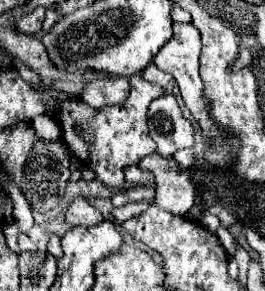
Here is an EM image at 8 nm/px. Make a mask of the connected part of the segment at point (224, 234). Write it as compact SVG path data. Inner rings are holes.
M219 228L219 230L217 230L217 238L219 238L221 246L223 246L229 254L235 254L239 242L237 242L237 238L235 238L227 228Z

